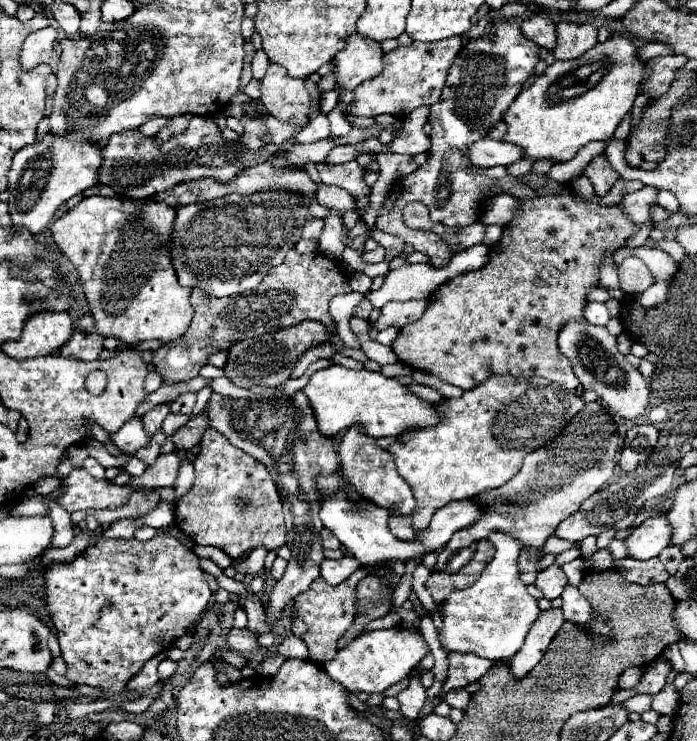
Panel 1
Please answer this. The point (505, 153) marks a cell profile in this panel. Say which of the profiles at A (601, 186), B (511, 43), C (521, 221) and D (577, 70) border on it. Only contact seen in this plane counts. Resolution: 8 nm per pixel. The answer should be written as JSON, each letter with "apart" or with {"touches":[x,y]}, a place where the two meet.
{"A":"apart","B":{"touches":[469,146]},"C":"apart","D":{"touches":[514,145]}}

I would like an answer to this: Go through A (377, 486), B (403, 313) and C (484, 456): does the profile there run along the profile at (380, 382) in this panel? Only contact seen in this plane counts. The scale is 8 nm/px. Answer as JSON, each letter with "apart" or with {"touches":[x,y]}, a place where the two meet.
{"A":{"touches":[359,432]},"B":"apart","C":{"touches":[424,426]}}

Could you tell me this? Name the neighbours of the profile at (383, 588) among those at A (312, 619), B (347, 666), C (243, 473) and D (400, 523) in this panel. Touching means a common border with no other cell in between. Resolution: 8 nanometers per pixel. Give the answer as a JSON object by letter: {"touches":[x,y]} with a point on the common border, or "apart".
{"A":{"touches":[355,612]},"B":{"touches":[351,639]},"C":"apart","D":"apart"}

